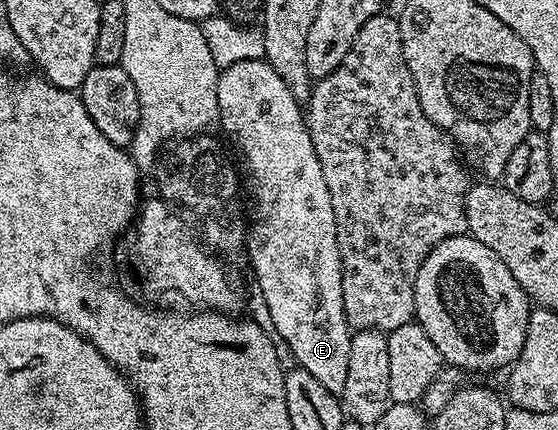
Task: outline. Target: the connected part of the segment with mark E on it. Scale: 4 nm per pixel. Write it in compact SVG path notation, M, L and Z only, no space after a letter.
M264 58L239 61L220 72L217 79L217 107L219 108L218 124L223 125L227 137L237 153L235 157L241 172L241 185L245 190L246 200L249 202L249 224L245 229L245 257L251 260L251 269L255 272L255 281L259 284L259 293L263 296L267 317L271 320L270 328L277 335L281 335L281 339L285 339L285 343L289 343L289 351L293 351L298 368L309 371L309 375L313 375L313 379L317 379L317 383L321 383L321 387L325 387L325 391L336 395L342 394L345 387L345 375L349 372L349 343L353 330L345 319L345 303L341 291L343 268L337 243L337 227L333 219L333 203L329 199L329 187L325 187L325 175L321 175L321 163L313 148L312 137L307 131L304 110L300 102L294 99L289 87L282 82L277 71L273 70L273 67Z

